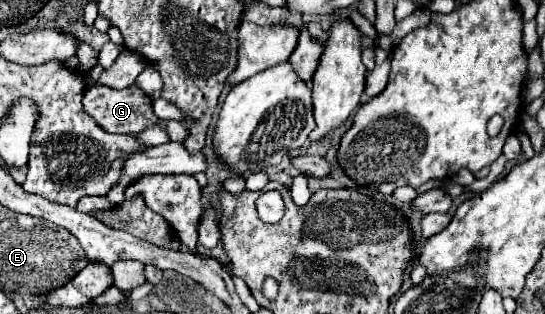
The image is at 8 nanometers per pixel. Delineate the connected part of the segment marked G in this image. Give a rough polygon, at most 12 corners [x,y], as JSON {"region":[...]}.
{"region":[[93,81],[83,109],[109,133],[141,133],[159,119],[137,85]]}

